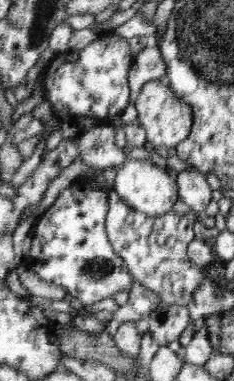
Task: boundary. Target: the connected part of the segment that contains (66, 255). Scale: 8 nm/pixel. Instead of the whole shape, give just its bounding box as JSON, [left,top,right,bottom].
[25,186,136,308]

